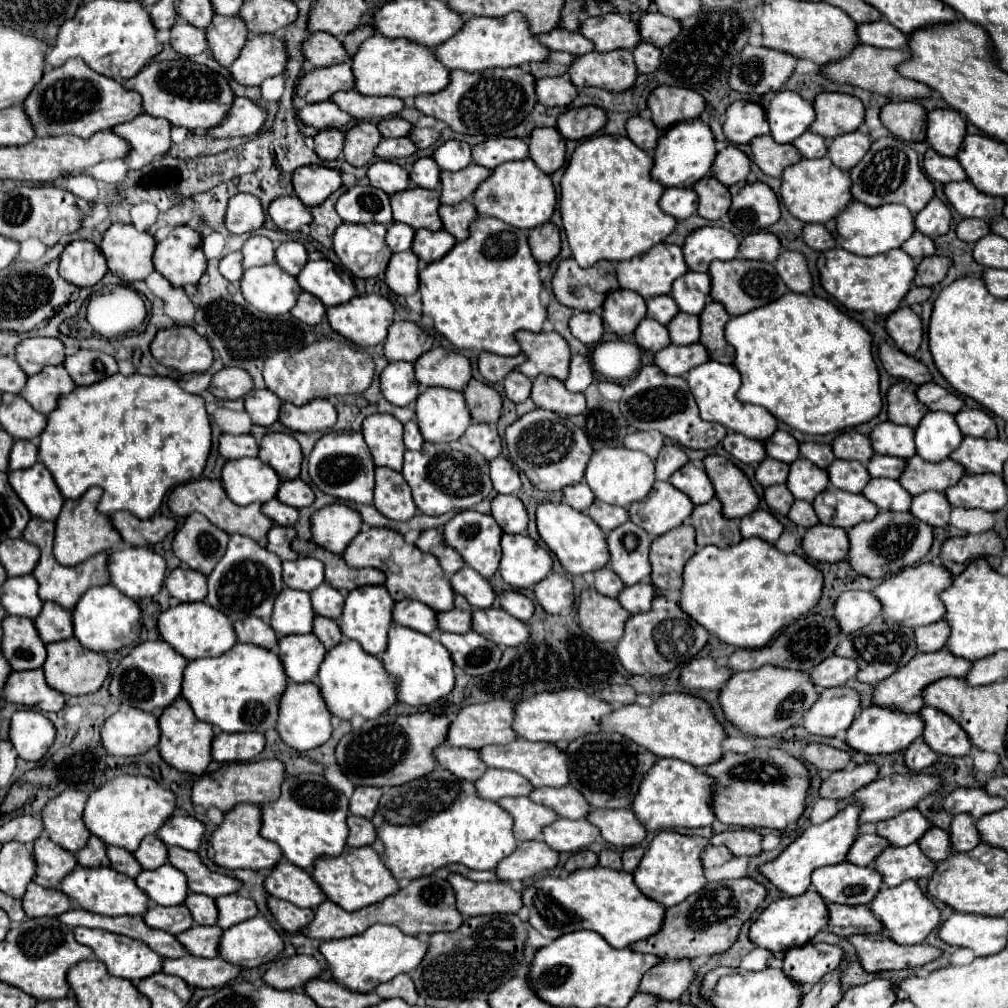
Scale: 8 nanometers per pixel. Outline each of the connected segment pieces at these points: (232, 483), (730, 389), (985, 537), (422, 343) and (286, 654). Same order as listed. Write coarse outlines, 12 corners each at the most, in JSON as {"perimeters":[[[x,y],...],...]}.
{"perimeters":[[[259,458],[225,462],[221,480],[241,506],[277,496],[277,472]],[[705,362],[687,376],[701,418],[767,440],[777,418],[737,400],[741,374]],[[993,530],[949,538],[941,564],[959,576],[975,558],[993,570],[1001,564],[1003,542]],[[393,322],[385,340],[389,362],[415,362],[433,336],[415,322]],[[311,632],[279,638],[289,680],[315,680],[325,646]]]}

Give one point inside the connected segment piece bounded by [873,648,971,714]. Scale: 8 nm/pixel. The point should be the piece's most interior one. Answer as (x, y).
(902, 691)

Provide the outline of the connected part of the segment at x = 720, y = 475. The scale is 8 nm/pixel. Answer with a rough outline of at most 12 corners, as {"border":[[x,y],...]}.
{"border":[[705,456],[705,472],[727,518],[759,504],[749,478],[727,458]]}

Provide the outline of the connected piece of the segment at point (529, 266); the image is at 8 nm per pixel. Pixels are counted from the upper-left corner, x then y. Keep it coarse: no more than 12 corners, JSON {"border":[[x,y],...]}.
{"border":[[481,216],[419,272],[459,350],[517,356],[541,332],[525,230]]}

